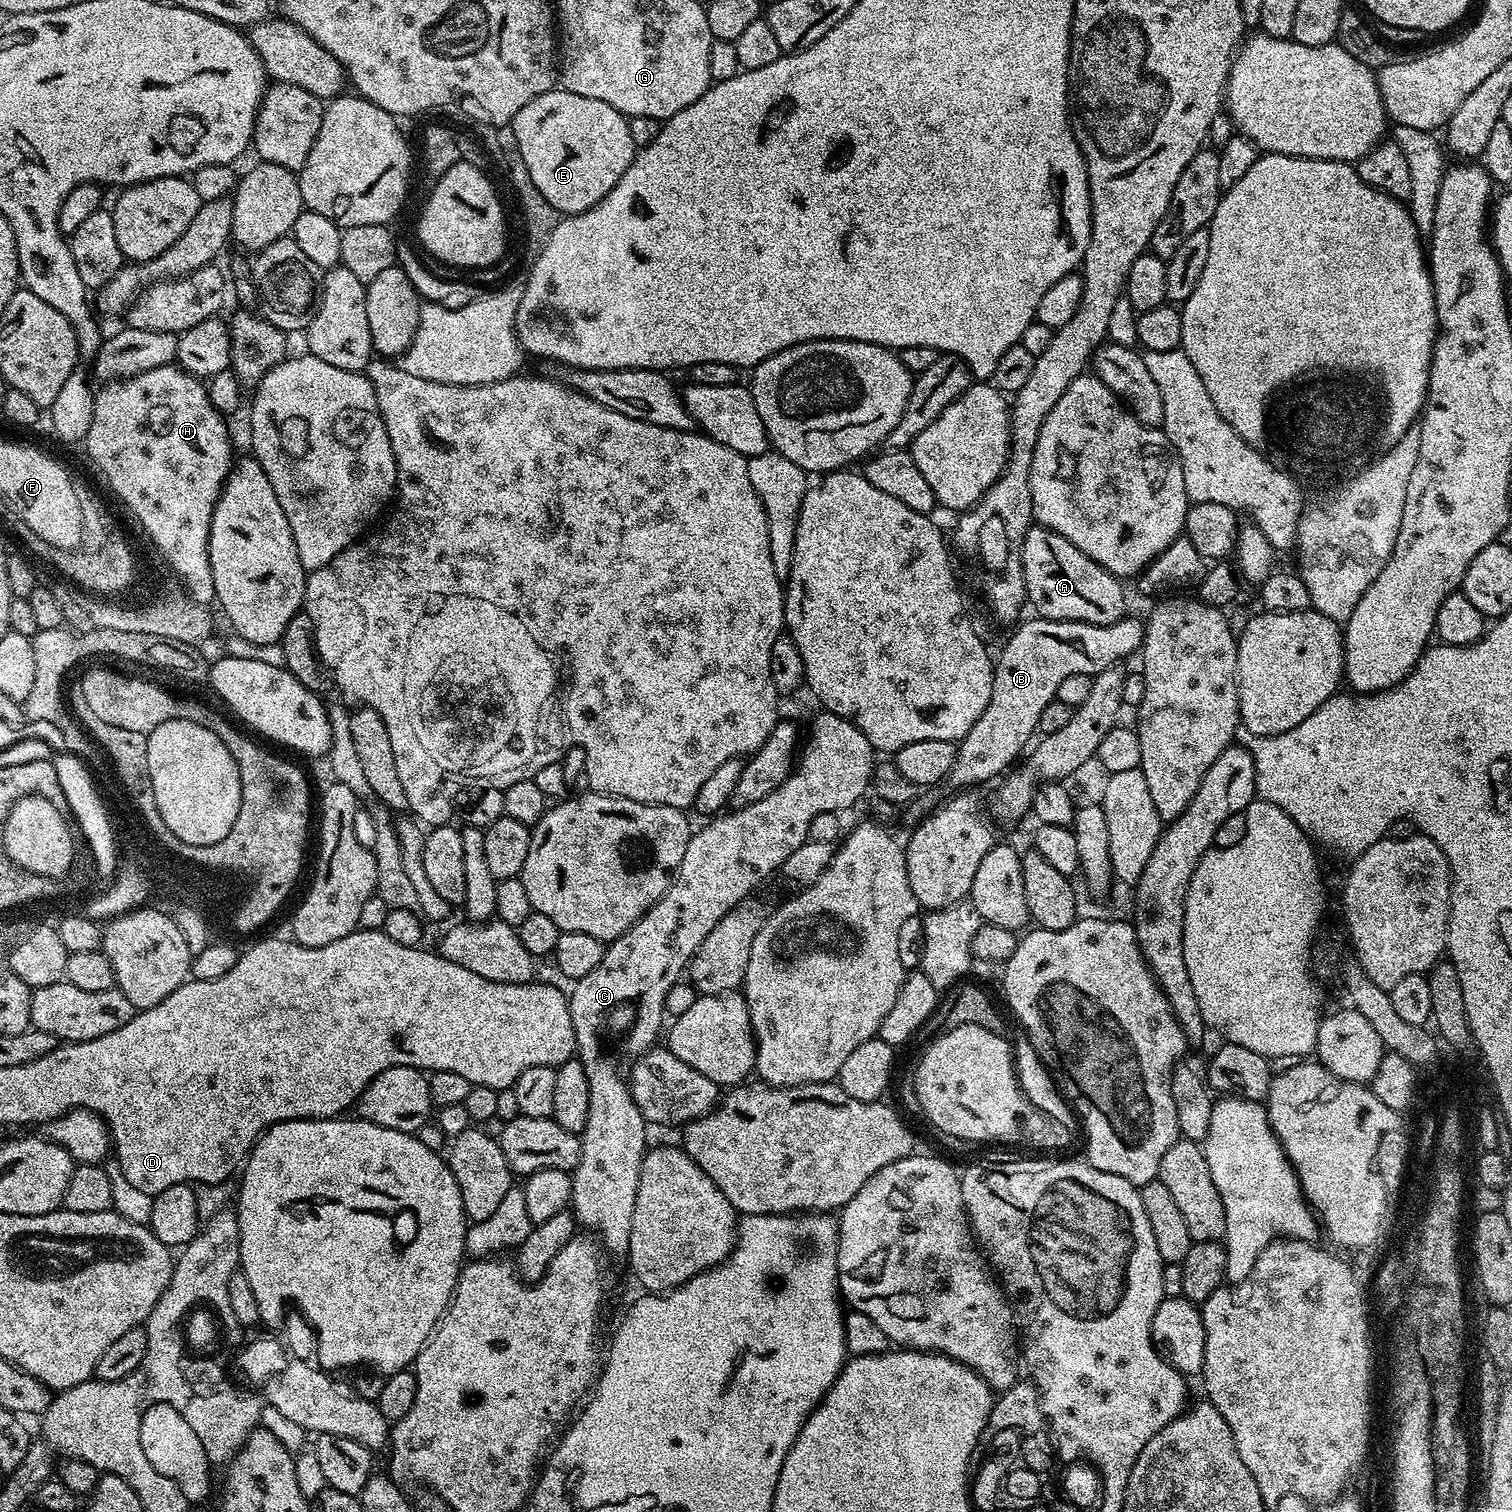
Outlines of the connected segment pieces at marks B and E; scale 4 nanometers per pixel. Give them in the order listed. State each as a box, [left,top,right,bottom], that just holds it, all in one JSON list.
[[947,614,1144,790],[510,86,638,216]]

